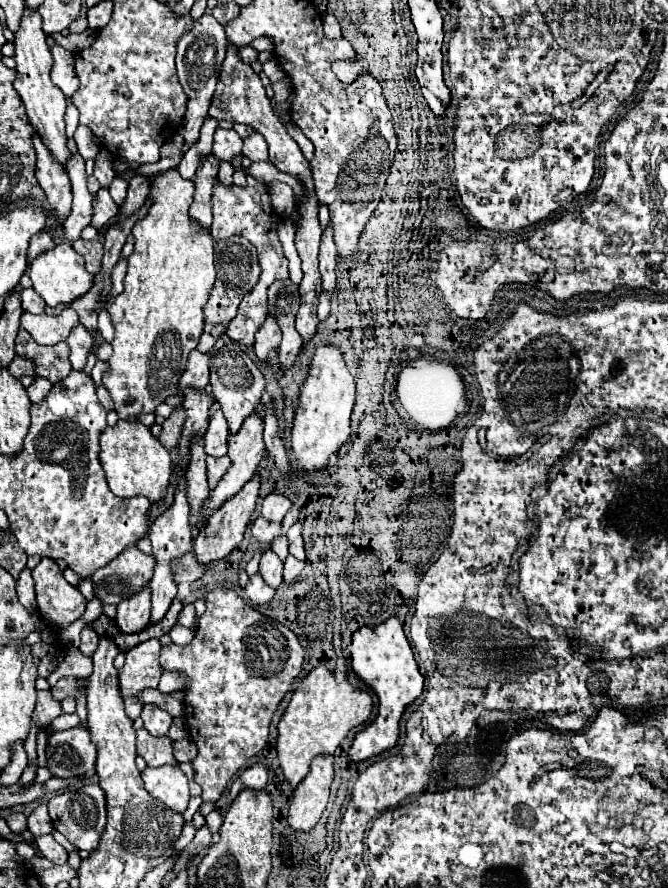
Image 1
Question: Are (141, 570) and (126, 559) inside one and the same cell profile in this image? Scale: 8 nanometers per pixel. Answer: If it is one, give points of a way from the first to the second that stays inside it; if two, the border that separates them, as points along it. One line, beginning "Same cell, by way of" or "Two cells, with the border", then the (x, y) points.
Same cell, by way of (135, 563)

